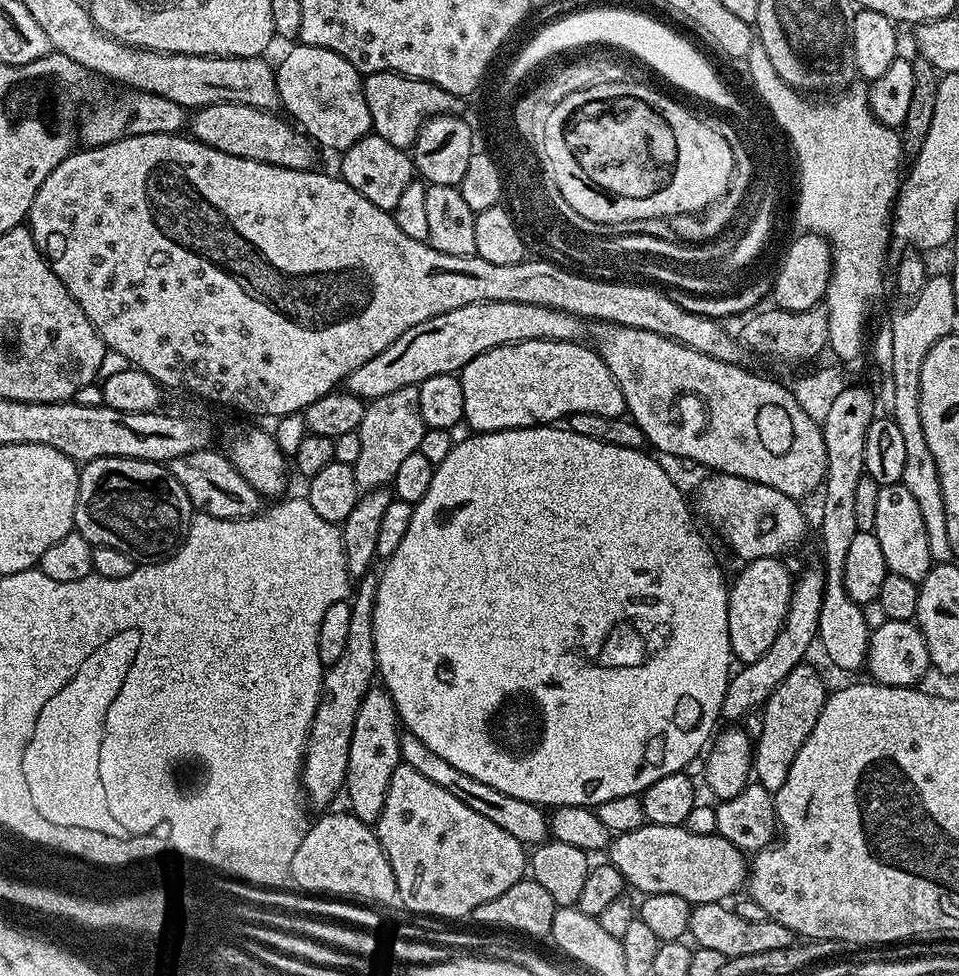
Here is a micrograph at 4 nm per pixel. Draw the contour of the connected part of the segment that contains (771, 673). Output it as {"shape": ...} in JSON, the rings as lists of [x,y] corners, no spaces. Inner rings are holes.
{"shape":[[[819,567],[808,568],[801,576],[795,577],[792,585],[792,597],[784,625],[780,628],[778,638],[770,642],[770,650],[762,654],[753,664],[745,664],[729,679],[726,698],[722,702],[721,717],[728,722],[740,722],[748,712],[763,709],[770,694],[774,694],[776,687],[794,670],[794,666],[805,663],[808,651],[818,640],[818,618],[822,610],[824,597],[824,574]]]}

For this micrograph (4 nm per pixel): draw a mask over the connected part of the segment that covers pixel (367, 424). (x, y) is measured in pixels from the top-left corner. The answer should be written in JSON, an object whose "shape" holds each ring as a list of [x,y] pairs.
{"shape":[[[417,385],[402,386],[402,390],[394,390],[394,394],[382,394],[382,398],[367,401],[358,431],[362,447],[358,462],[352,465],[358,486],[361,490],[369,490],[391,485],[403,460],[419,451],[425,432],[422,414],[418,410]]]}

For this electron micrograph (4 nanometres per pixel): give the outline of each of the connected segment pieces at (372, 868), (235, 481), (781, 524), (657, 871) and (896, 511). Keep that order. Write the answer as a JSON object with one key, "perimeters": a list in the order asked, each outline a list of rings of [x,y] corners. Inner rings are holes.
{"perimeters":[[[[332,812],[309,827],[302,838],[302,846],[298,846],[298,854],[294,854],[291,883],[296,883],[300,887],[297,889],[304,894],[347,898],[368,906],[395,901],[394,870],[390,870],[390,862],[382,850],[380,839],[369,825],[357,816],[344,812]]],[[[197,448],[195,452],[182,454],[170,461],[170,471],[174,478],[178,478],[182,490],[186,490],[193,509],[205,512],[207,516],[227,520],[241,520],[257,515],[261,511],[260,493],[254,490],[254,486],[250,486],[250,482],[246,482],[246,478],[242,478],[242,474],[238,474],[223,451],[215,452],[214,448]]],[[[724,473],[710,476],[701,484],[696,505],[698,512],[700,510],[708,519],[718,522],[725,540],[744,562],[762,557],[779,557],[784,554],[784,550],[792,549],[803,538],[806,530],[806,520],[800,507],[799,501],[790,499],[772,486]]],[[[645,822],[638,830],[619,833],[609,843],[606,855],[610,863],[622,874],[629,889],[637,888],[640,894],[678,894],[678,898],[693,906],[718,904],[727,901],[727,896],[735,897],[735,892],[745,887],[750,871],[745,853],[726,842],[726,838],[715,834],[694,834],[687,826],[658,826]]],[[[902,483],[882,484],[878,490],[874,526],[878,546],[882,546],[882,558],[886,558],[889,573],[919,585],[930,574],[934,563],[930,554],[930,541],[926,538],[926,521],[922,518],[918,501]]]]}

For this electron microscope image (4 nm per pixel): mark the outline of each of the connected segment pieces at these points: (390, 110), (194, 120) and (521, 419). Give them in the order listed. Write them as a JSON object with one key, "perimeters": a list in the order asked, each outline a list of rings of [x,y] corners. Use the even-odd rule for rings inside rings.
{"perimeters":[[[[370,72],[363,77],[363,82],[366,106],[372,119],[372,132],[405,150],[413,147],[417,134],[427,120],[444,113],[455,113],[456,107],[462,104],[461,97],[442,90],[442,86],[400,76],[396,72]]],[[[235,102],[206,105],[191,113],[190,135],[214,150],[222,150],[222,154],[234,154],[234,158],[250,158],[254,162],[266,162],[290,170],[311,169],[317,152],[313,141],[283,115],[276,115],[275,111]]],[[[523,340],[478,354],[460,369],[464,421],[473,433],[548,426],[578,414],[625,415],[622,390],[595,347],[571,340]]]]}

